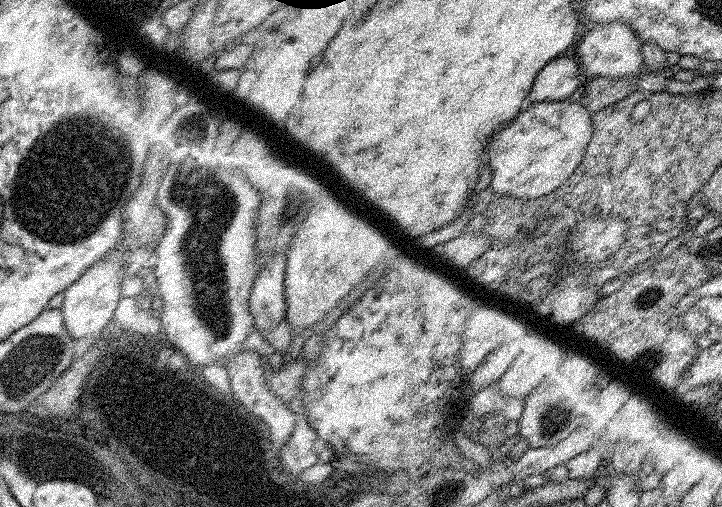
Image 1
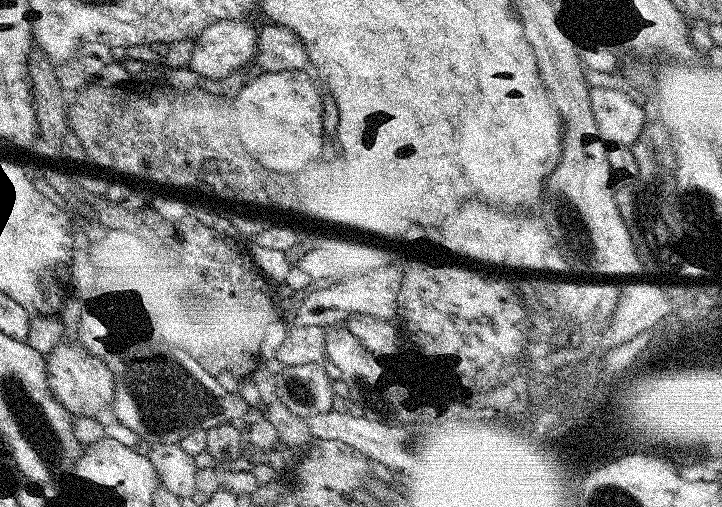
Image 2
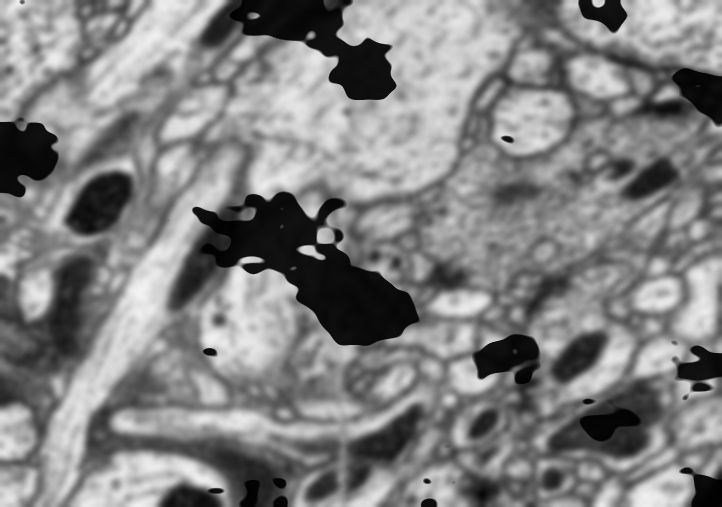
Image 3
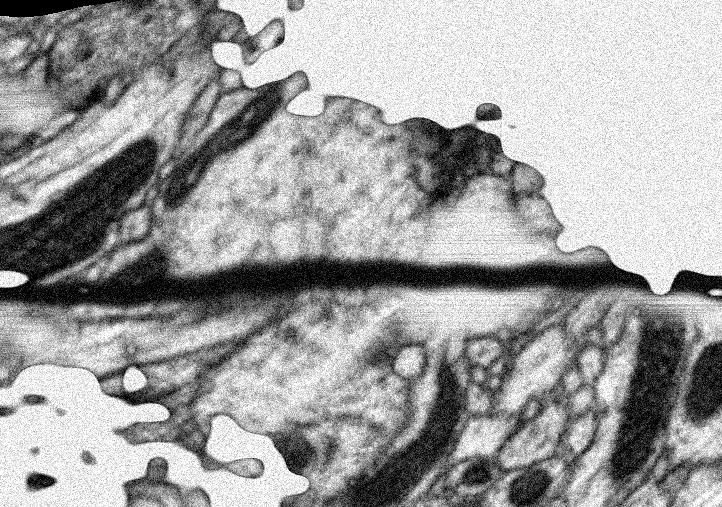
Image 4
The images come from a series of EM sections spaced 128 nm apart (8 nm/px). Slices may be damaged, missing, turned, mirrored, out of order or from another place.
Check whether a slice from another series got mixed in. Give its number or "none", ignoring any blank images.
none

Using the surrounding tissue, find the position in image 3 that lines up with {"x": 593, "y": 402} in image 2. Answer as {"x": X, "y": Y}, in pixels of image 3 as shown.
{"x": 209, "y": 411}

